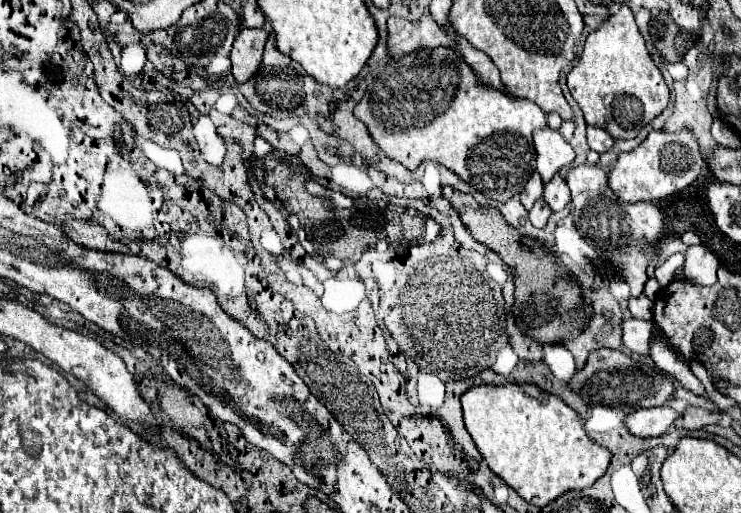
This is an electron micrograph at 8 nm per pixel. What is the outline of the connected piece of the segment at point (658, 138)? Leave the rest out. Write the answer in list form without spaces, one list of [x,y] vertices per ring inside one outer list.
[[[652,130],[638,148],[618,156],[614,166],[608,170],[608,186],[624,202],[638,200],[654,202],[688,188],[692,182],[698,180],[702,172],[704,172],[704,154],[700,152],[696,138],[688,130],[676,134]]]

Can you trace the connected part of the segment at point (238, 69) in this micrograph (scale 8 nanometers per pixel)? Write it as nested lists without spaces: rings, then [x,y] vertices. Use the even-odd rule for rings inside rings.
[[[242,28],[232,44],[230,60],[232,60],[232,76],[238,84],[248,82],[262,60],[262,48],[266,44],[266,30],[254,30],[254,28]]]

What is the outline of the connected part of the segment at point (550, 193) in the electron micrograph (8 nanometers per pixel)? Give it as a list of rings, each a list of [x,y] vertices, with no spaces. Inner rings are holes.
[[[556,174],[546,186],[544,186],[544,202],[550,206],[552,212],[558,212],[562,210],[568,200],[570,200],[570,192],[568,192],[568,186],[564,184],[564,180],[560,178],[560,174]]]

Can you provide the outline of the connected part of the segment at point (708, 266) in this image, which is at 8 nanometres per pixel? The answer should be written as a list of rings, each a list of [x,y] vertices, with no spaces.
[[[690,246],[686,250],[684,276],[700,286],[712,286],[716,282],[718,258],[706,246]]]

